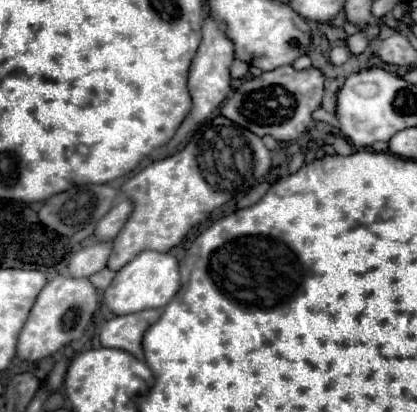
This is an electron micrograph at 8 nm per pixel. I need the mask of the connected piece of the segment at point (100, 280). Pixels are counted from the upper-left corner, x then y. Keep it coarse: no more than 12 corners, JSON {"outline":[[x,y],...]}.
{"outline":[[109,268],[93,274],[89,280],[95,288],[105,290],[113,280]]}

